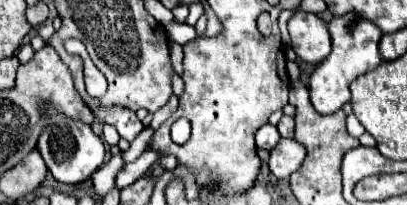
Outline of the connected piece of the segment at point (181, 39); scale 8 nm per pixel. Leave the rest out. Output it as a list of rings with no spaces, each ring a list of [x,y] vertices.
[[[172,21],[170,25],[166,25],[166,31],[168,31],[170,41],[182,43],[182,45],[188,43],[188,41],[192,41],[192,39],[196,39],[194,27],[190,27],[190,25],[186,25],[186,23],[176,23],[176,21]]]

